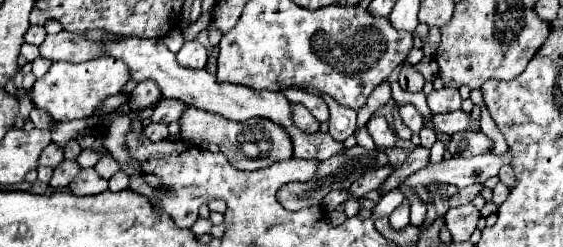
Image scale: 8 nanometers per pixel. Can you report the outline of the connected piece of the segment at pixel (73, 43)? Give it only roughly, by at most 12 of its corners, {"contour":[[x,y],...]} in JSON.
{"contour":[[65,30],[39,46],[53,62],[87,62],[105,54],[103,44]]}

